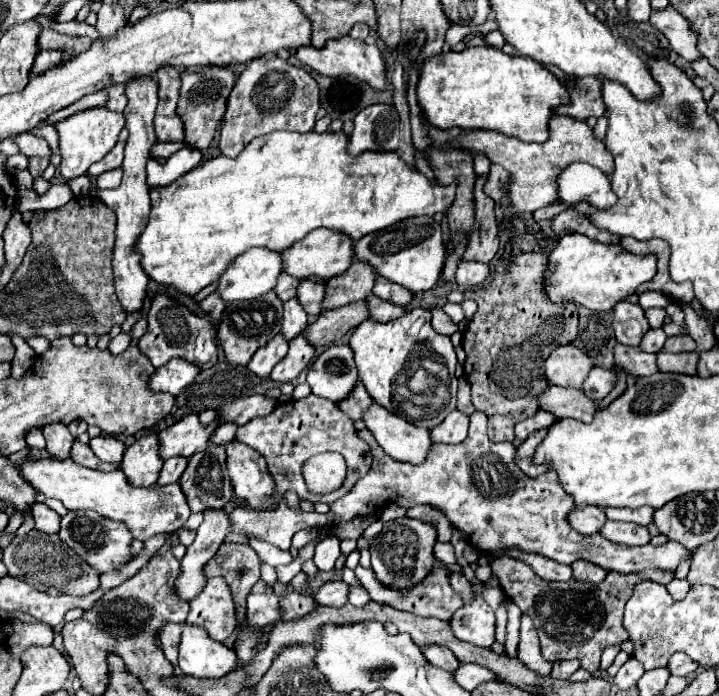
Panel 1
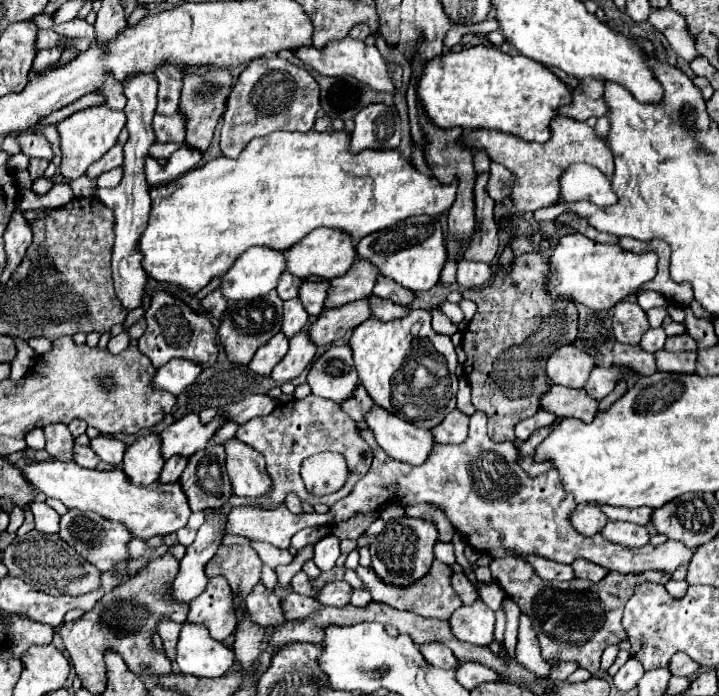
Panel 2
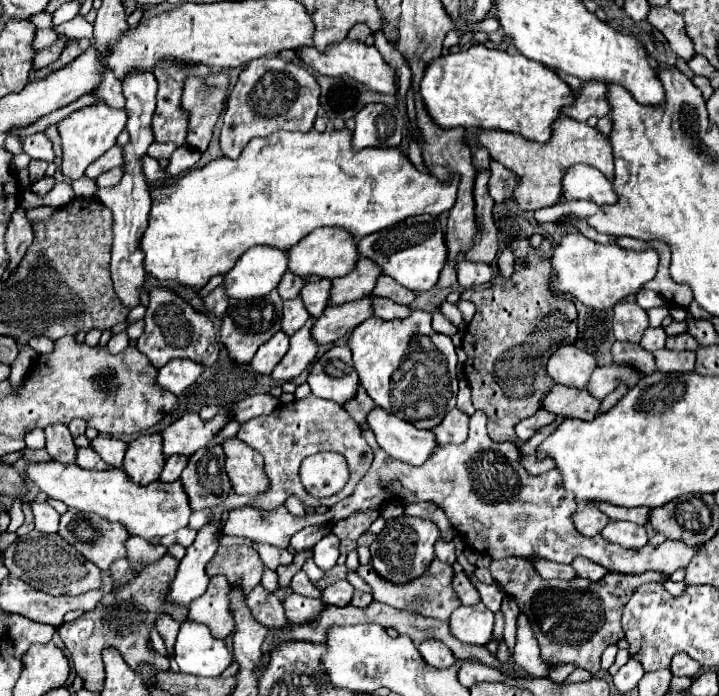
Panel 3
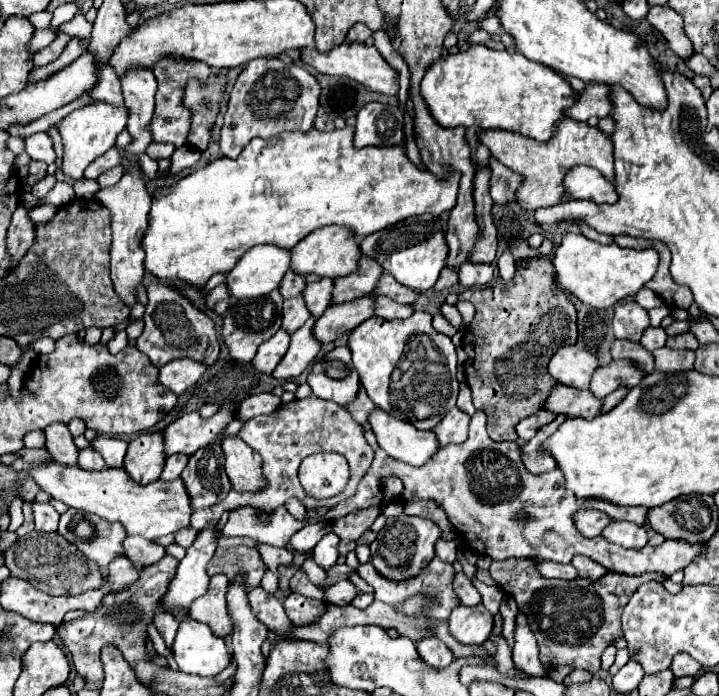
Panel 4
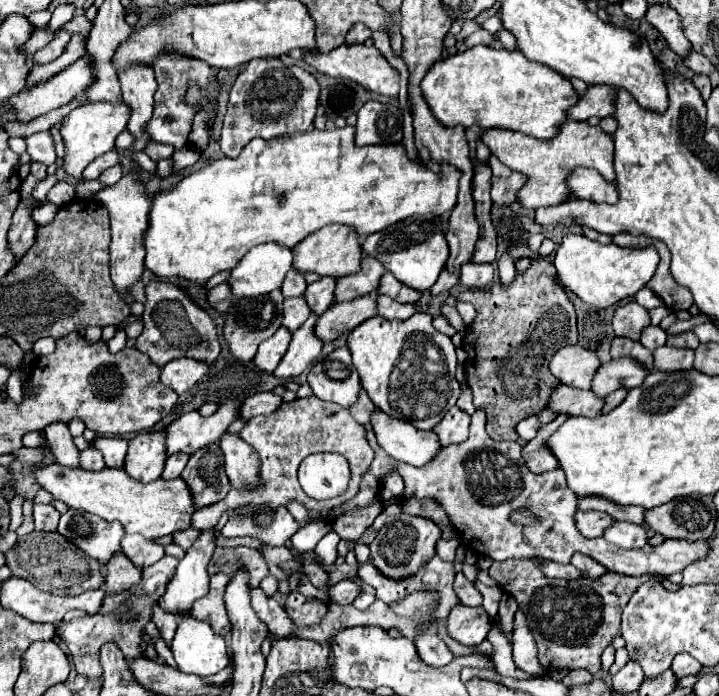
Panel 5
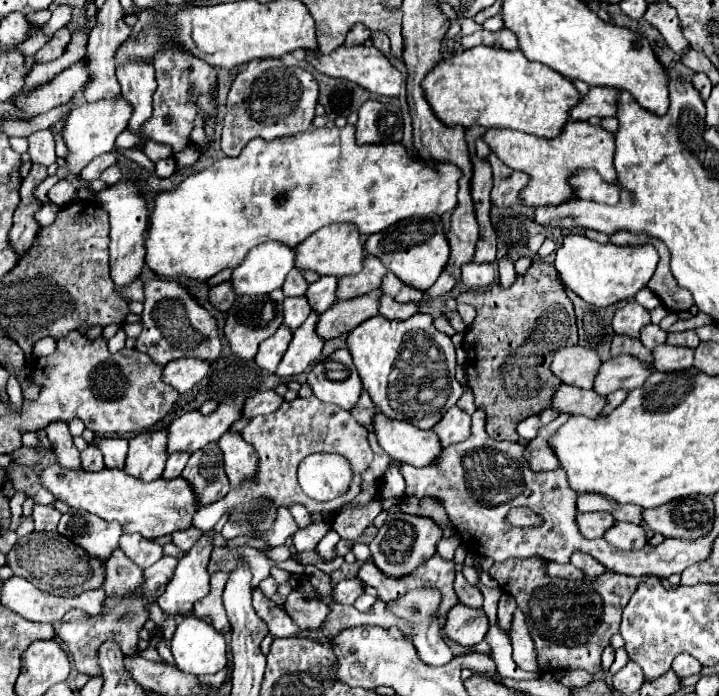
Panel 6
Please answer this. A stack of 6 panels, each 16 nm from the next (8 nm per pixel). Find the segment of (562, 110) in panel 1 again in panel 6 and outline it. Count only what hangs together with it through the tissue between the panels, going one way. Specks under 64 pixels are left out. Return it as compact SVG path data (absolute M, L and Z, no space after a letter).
M592 86L588 94L570 110L570 118L588 120L590 116L598 116L598 118L616 116L616 100L618 100L618 92L614 88Z

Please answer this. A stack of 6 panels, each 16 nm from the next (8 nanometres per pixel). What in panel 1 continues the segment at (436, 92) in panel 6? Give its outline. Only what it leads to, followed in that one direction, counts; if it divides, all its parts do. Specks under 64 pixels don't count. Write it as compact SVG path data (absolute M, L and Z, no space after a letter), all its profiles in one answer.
M484 44L462 52L440 52L422 62L416 88L422 116L430 126L450 130L494 130L522 142L544 142L552 108L568 104L568 88L536 60L508 56Z

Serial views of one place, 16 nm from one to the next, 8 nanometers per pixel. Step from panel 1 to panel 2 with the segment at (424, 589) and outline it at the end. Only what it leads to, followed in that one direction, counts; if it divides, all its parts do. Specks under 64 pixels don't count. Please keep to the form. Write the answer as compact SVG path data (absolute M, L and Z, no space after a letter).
M434 560L430 572L420 582L416 582L408 588L396 588L396 586L384 584L382 580L376 578L371 566L359 565L354 572L362 580L362 584L368 588L374 602L384 602L384 604L388 604L392 608L398 608L398 610L408 610L408 612L414 612L414 614L420 614L420 616L432 616L432 618L438 618L438 620L450 620L452 612L462 606L462 600L456 596L456 592L450 586L452 570L446 564L442 564L440 560Z

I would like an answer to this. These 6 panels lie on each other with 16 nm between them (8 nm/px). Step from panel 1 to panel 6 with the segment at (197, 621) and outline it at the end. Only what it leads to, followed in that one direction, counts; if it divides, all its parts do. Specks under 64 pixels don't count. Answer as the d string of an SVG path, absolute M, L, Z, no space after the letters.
M224 572L212 574L212 584L210 584L208 596L204 596L202 600L198 600L194 604L194 616L200 620L208 616L212 620L212 626L220 634L230 632L230 622L228 622L228 616L226 616L224 604L222 604L222 592L224 592L226 580L228 580L228 574L224 574Z

